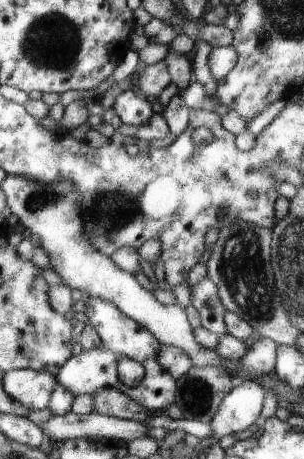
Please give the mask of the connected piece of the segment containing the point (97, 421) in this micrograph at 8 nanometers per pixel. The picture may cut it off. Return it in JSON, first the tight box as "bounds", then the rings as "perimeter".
{"bounds":[39,410,148,442],"perimeter":[[[68,410],[65,414],[55,414],[39,425],[45,437],[66,441],[72,438],[115,439],[129,442],[148,436],[147,428],[141,422],[121,420],[98,412],[76,414]]]}

